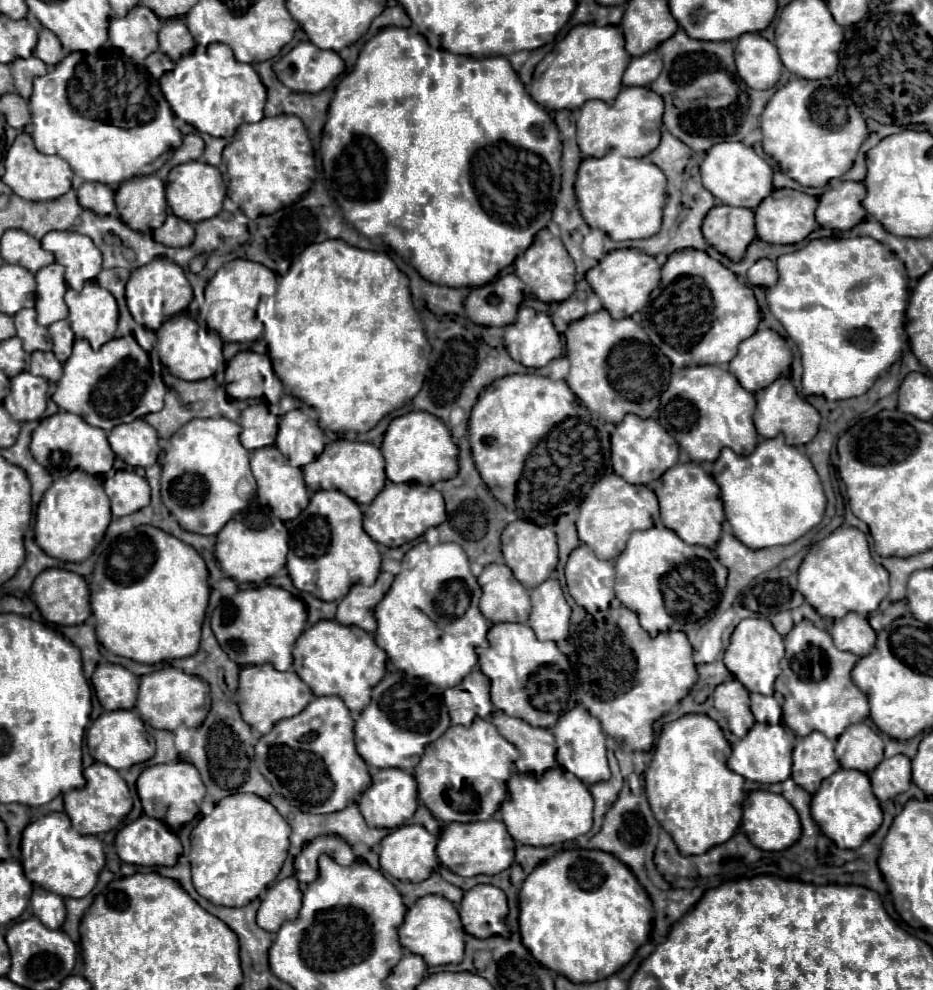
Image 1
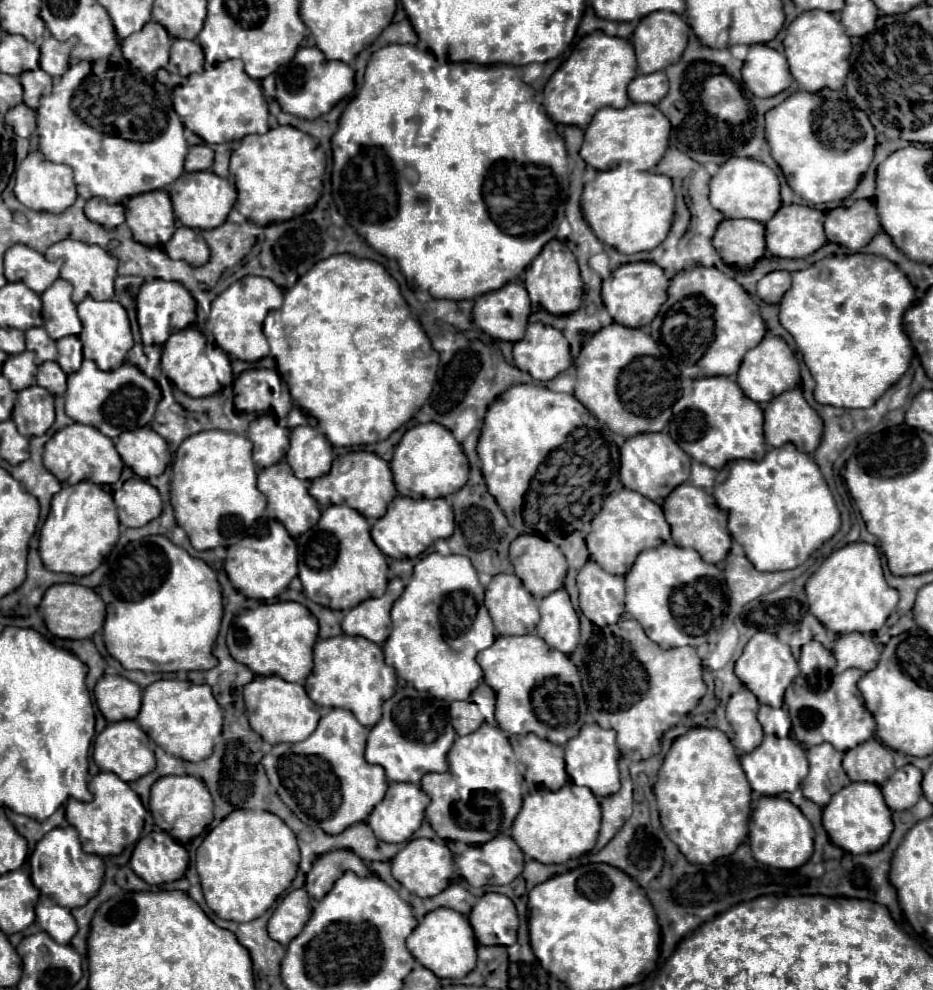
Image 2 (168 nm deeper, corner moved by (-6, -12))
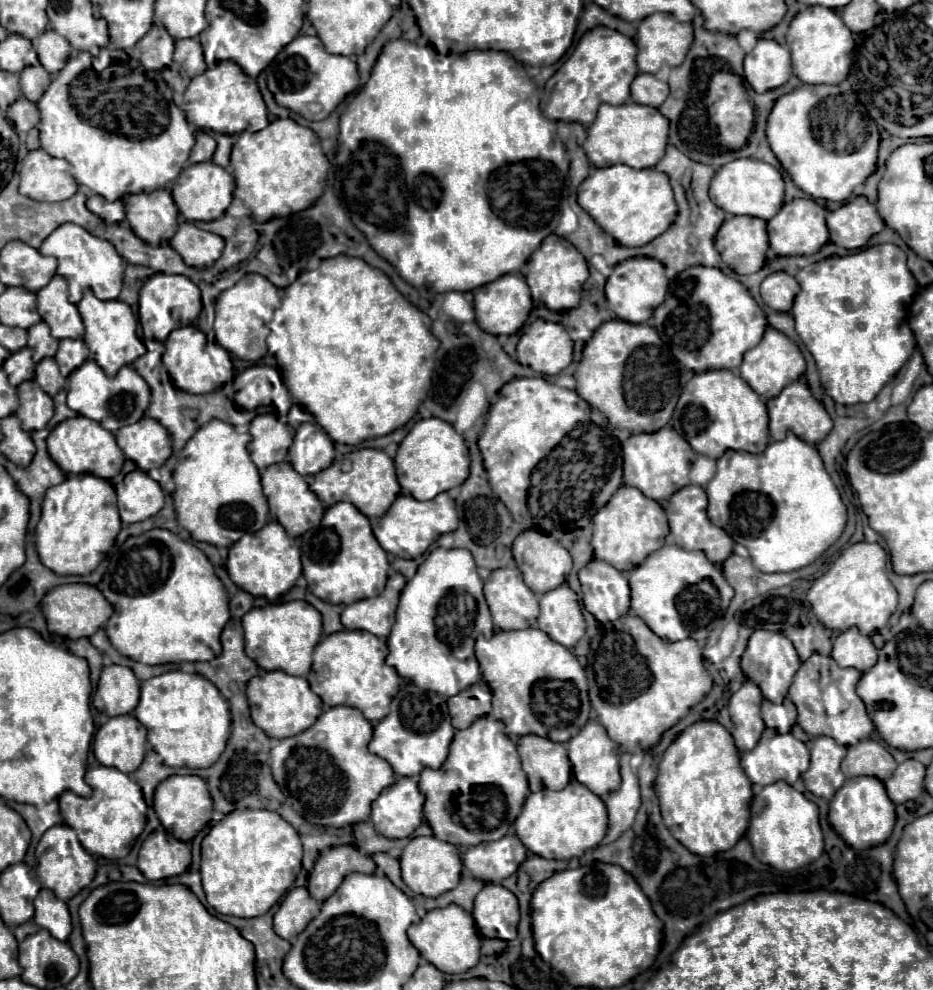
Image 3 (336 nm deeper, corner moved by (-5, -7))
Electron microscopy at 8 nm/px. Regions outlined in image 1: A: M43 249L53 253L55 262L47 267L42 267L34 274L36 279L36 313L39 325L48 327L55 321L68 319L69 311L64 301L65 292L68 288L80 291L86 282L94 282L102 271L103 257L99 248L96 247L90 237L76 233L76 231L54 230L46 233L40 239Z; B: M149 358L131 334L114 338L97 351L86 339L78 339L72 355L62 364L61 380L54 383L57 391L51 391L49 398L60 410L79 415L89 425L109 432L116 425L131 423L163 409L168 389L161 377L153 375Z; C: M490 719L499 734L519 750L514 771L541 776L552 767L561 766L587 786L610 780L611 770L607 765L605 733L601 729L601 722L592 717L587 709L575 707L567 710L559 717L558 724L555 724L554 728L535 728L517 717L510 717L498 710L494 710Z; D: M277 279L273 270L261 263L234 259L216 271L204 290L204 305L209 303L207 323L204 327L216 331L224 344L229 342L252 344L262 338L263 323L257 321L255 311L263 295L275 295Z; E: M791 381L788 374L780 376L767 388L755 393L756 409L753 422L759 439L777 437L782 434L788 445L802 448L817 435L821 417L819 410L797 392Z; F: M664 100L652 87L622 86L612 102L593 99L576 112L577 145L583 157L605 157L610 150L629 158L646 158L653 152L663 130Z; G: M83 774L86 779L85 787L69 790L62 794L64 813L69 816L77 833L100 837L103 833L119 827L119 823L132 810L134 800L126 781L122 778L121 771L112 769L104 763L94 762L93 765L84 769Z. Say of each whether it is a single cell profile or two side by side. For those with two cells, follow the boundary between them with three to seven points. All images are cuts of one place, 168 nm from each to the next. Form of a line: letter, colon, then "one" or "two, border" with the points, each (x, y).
A: two, border (55, 262), (58, 262), (63, 267), (63, 276), (68, 287)
B: one
C: two, border (550, 728), (549, 730), (554, 737), (555, 760), (558, 765)
D: one
E: one
F: one
G: one

